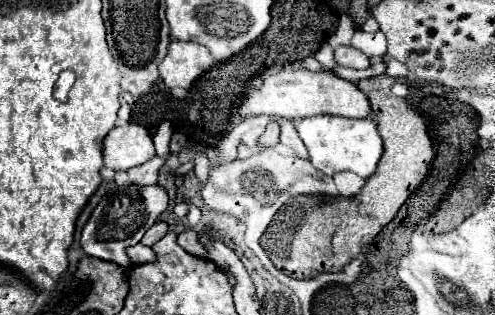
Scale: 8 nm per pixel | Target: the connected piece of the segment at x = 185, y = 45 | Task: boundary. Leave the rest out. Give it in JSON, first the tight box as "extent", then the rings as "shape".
{"extent":[158,40,214,88],"shape":[[[172,40],[158,70],[166,88],[190,88],[190,84],[214,66],[214,58],[198,42]]]}

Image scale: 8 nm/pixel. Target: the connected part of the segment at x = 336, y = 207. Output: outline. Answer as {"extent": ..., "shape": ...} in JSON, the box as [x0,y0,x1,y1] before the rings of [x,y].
{"extent":[262,76,434,278],"shape":[[[378,76],[380,82],[358,82],[358,88],[366,94],[366,98],[370,100],[372,112],[376,114],[376,122],[378,122],[378,132],[384,140],[384,154],[378,162],[376,174],[370,176],[364,184],[364,188],[360,190],[360,194],[352,196],[352,198],[344,198],[344,196],[296,196],[290,202],[286,202],[274,216],[274,220],[270,222],[270,226],[266,228],[264,236],[262,236],[262,248],[266,250],[268,258],[274,262],[274,266],[294,278],[310,278],[316,276],[318,272],[340,272],[344,264],[348,264],[352,258],[356,258],[362,250],[362,246],[370,244],[376,234],[396,216],[398,208],[406,202],[406,198],[412,194],[412,190],[424,180],[426,172],[428,172],[428,164],[434,158],[434,148],[432,148],[432,138],[428,134],[428,120],[416,112],[408,100],[404,100],[402,104],[398,104],[398,100],[394,98],[394,92],[390,90],[392,86],[392,78],[382,78]]]}

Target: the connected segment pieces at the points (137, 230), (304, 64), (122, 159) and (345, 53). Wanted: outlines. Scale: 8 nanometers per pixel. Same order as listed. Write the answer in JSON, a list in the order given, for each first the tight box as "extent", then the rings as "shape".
[{"extent":[80,184,168,266],"shape":[[[160,184],[116,186],[114,190],[108,190],[102,196],[98,206],[90,214],[90,218],[84,224],[82,234],[80,234],[80,246],[88,256],[116,262],[120,266],[130,266],[124,250],[128,246],[138,244],[142,240],[146,228],[150,228],[166,208],[168,208],[168,194],[166,194],[164,186],[160,186]]]},{"extent":[292,58,328,72],"shape":[[[304,58],[304,60],[300,60],[300,62],[294,62],[292,64],[292,68],[302,68],[302,70],[310,70],[310,72],[324,72],[324,70],[328,70],[328,68],[324,68],[318,60],[314,60],[314,58]]]},{"extent":[102,124,154,170],"shape":[[[124,124],[110,130],[102,142],[104,166],[110,170],[128,170],[154,156],[150,132],[140,124]]]},{"extent":[334,46,370,70],"shape":[[[338,46],[334,50],[334,60],[338,66],[348,66],[348,68],[356,68],[356,70],[370,66],[368,56],[360,50],[350,48],[350,46]]]}]

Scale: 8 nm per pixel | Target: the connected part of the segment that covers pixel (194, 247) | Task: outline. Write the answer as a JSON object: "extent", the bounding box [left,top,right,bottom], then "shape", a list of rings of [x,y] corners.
{"extent":[178,230,204,256],"shape":[[[184,230],[184,232],[180,232],[178,234],[178,244],[182,244],[182,248],[186,250],[186,252],[190,252],[190,254],[196,254],[196,256],[204,256],[204,248],[200,246],[200,242],[198,242],[198,236],[196,236],[196,232],[194,230]]]}

